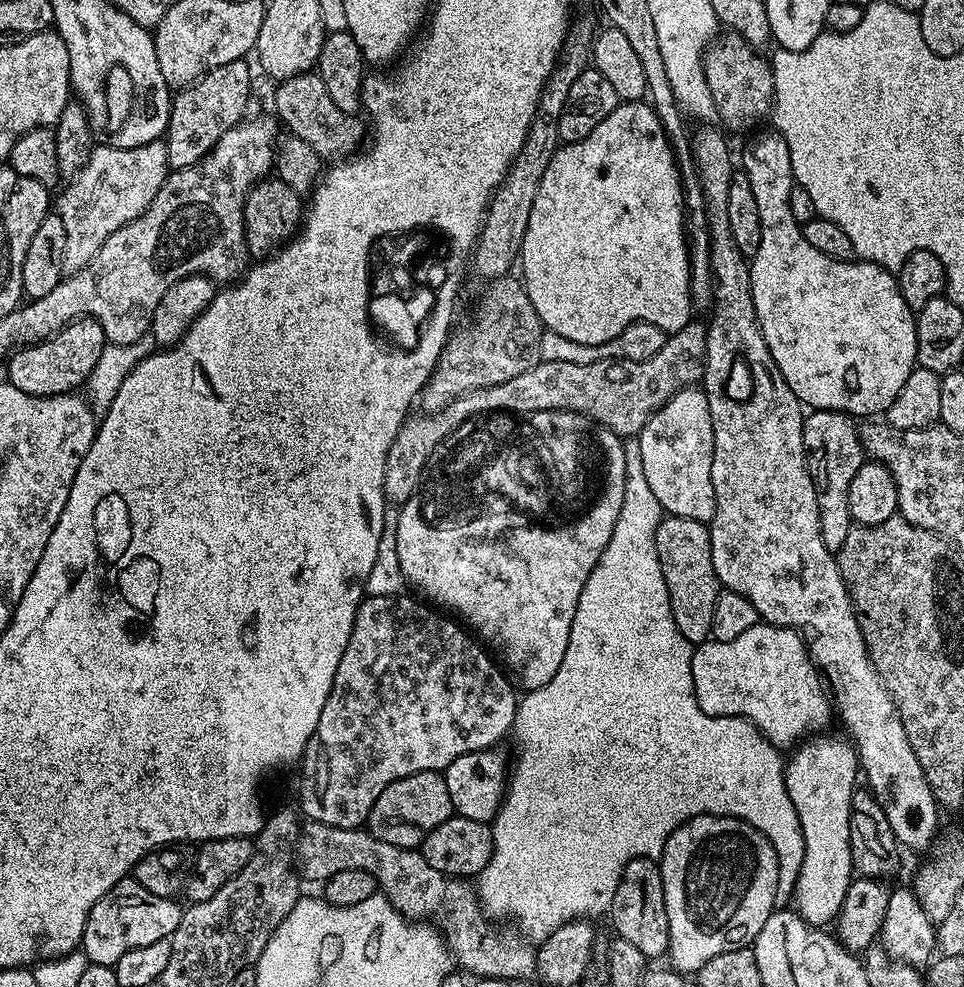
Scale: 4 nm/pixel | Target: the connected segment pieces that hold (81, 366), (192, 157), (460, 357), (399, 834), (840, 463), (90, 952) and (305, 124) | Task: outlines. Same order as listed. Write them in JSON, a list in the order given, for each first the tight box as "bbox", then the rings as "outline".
[{"bbox":[7,318,105,396],"outline":[[[91,318],[74,320],[65,324],[61,332],[49,336],[38,344],[27,345],[7,357],[7,383],[13,384],[22,394],[35,396],[61,396],[67,392],[75,393],[88,383],[98,357],[105,346],[104,331],[98,322]]]},{"bbox":[166,59,252,169],"outline":[[[247,59],[235,60],[218,70],[206,73],[195,84],[177,91],[172,101],[172,113],[168,119],[166,143],[168,146],[168,163],[173,169],[194,166],[220,141],[228,130],[245,119],[244,111],[248,108],[248,99],[252,96],[252,72],[248,69]]]},{"bbox":[418,275,542,413],"outline":[[[506,275],[491,281],[480,296],[472,321],[460,333],[449,335],[436,369],[420,391],[418,408],[421,413],[441,412],[450,401],[466,392],[510,382],[510,378],[518,378],[518,374],[540,363],[542,325],[523,283],[512,279],[511,275]]]},{"bbox":[366,772,454,849],"outline":[[[419,772],[406,778],[398,778],[378,794],[378,802],[370,810],[366,821],[367,831],[390,846],[419,849],[426,834],[454,814],[450,802],[450,790],[446,790],[443,775],[438,772]]]},{"bbox":[804,408,866,554],"outline":[[[825,408],[809,411],[804,417],[804,451],[808,458],[808,470],[816,481],[822,542],[826,542],[828,549],[835,554],[854,526],[850,514],[850,478],[858,474],[866,459],[857,421],[847,412],[831,412]]]},{"bbox":[82,878,182,966],"outline":[[[125,878],[119,880],[111,890],[90,910],[90,918],[86,918],[84,927],[84,939],[82,941],[82,951],[89,961],[93,964],[102,966],[114,966],[122,954],[130,950],[138,950],[138,946],[150,946],[150,942],[169,939],[174,930],[178,930],[182,915],[181,905],[176,905],[177,901],[173,898],[158,898],[158,894],[150,894],[150,890],[142,887],[137,880]]]},{"bbox":[275,71,366,161],"outline":[[[315,71],[303,72],[301,76],[281,80],[275,87],[277,112],[275,115],[279,123],[283,127],[285,124],[291,135],[309,143],[310,150],[314,150],[314,154],[318,154],[321,161],[343,161],[351,157],[365,143],[366,128],[356,121],[355,115],[342,111],[336,105],[334,98],[330,98],[330,90],[326,90],[326,82],[322,82],[322,78]]]}]

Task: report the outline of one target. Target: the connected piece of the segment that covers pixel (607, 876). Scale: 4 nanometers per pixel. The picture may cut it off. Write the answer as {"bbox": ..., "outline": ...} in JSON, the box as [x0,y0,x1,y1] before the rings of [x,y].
{"bbox":[474,439,806,942],"outline":[[[629,439],[624,445],[624,453],[626,486],[622,494],[622,511],[618,514],[618,522],[614,522],[614,534],[610,534],[606,550],[602,550],[602,558],[598,558],[590,578],[586,578],[586,586],[582,586],[578,608],[574,610],[574,622],[570,626],[570,638],[566,642],[566,654],[562,654],[562,666],[558,666],[558,674],[554,674],[554,678],[550,678],[546,686],[525,691],[516,705],[516,717],[510,733],[511,739],[516,739],[516,765],[511,765],[504,800],[496,811],[496,819],[490,824],[494,854],[490,854],[490,862],[486,862],[486,866],[474,880],[476,895],[480,897],[480,907],[485,913],[492,918],[509,916],[516,920],[515,927],[529,942],[546,939],[554,934],[554,930],[558,930],[558,926],[571,920],[597,918],[603,912],[605,915],[612,907],[614,890],[618,890],[622,870],[626,870],[628,863],[633,858],[643,856],[648,860],[659,861],[670,834],[674,834],[674,830],[681,828],[693,816],[733,816],[754,826],[754,830],[758,830],[771,842],[778,858],[777,909],[787,909],[793,903],[798,874],[806,858],[806,838],[802,836],[802,822],[798,822],[798,810],[794,810],[794,802],[790,800],[790,794],[786,790],[786,760],[781,749],[772,745],[746,718],[727,714],[711,716],[700,709],[701,701],[695,698],[694,681],[691,677],[694,646],[686,638],[682,638],[682,630],[678,630],[674,622],[670,610],[670,594],[666,590],[666,578],[662,578],[662,566],[658,562],[656,531],[662,519],[662,509],[658,498],[654,498],[654,490],[650,490],[646,483],[646,474],[642,474],[639,439]]]}

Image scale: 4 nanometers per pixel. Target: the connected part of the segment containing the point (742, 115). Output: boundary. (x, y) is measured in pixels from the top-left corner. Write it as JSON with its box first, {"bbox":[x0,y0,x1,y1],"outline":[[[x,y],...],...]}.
{"bbox":[702,32,773,134],"outline":[[[733,32],[726,35],[728,36],[722,39],[719,37],[705,49],[702,61],[704,77],[710,90],[713,111],[723,124],[721,127],[729,133],[746,134],[761,125],[771,113],[773,72],[771,63],[765,57],[756,58],[755,49],[740,36]]]}

